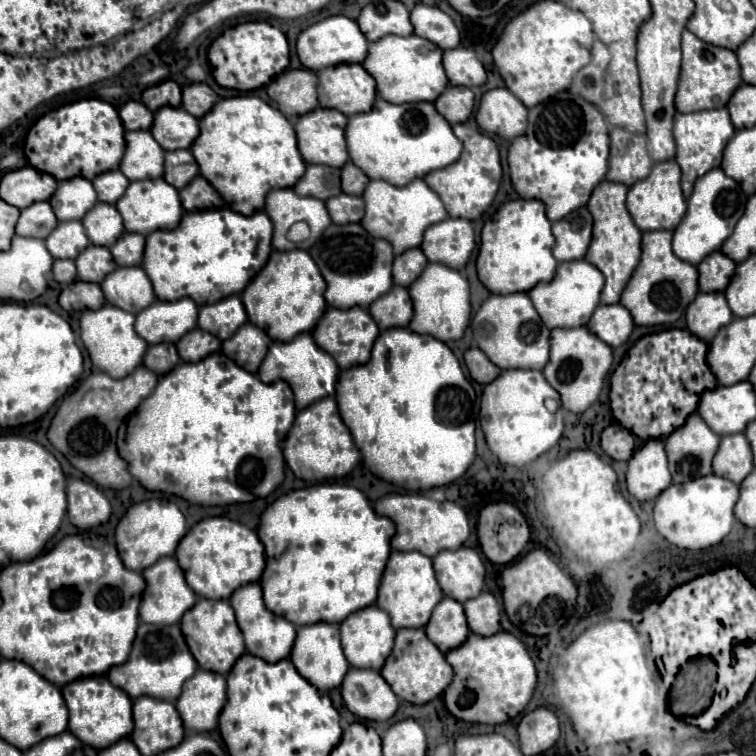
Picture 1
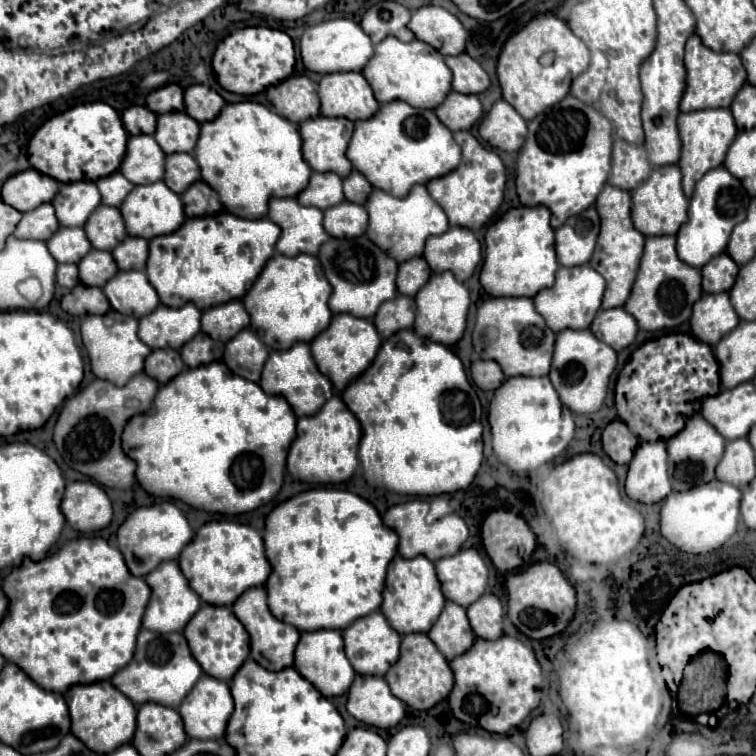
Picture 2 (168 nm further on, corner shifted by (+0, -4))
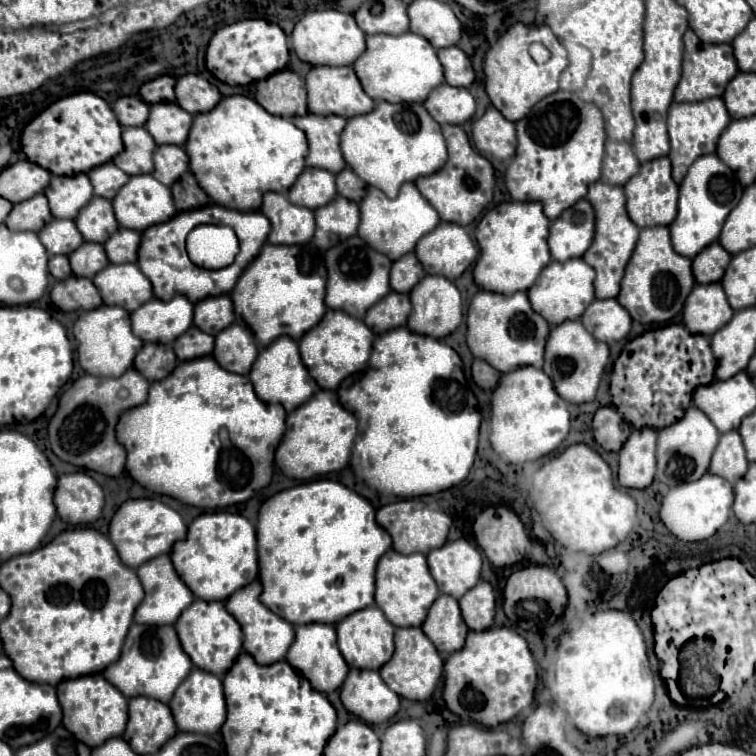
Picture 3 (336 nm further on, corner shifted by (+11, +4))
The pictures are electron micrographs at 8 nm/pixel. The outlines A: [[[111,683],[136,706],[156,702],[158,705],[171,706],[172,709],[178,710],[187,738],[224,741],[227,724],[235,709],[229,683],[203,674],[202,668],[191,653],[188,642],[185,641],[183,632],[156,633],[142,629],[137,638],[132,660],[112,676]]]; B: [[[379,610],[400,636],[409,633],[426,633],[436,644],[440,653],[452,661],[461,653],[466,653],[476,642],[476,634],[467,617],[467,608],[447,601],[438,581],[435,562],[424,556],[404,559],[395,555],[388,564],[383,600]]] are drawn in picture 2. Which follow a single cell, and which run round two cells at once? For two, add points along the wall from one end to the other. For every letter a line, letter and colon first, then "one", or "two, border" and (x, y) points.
A: two, border (202, 673), (180, 702), (177, 709)
B: two, border (447, 601), (427, 631), (428, 633)

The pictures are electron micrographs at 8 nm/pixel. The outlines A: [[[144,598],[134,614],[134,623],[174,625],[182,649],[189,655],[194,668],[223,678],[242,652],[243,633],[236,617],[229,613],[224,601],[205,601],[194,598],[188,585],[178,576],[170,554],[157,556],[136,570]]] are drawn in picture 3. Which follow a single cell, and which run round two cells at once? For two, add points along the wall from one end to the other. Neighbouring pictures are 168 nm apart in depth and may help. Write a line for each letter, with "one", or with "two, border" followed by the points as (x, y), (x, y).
A: two, border (194, 598), (178, 616), (174, 624)

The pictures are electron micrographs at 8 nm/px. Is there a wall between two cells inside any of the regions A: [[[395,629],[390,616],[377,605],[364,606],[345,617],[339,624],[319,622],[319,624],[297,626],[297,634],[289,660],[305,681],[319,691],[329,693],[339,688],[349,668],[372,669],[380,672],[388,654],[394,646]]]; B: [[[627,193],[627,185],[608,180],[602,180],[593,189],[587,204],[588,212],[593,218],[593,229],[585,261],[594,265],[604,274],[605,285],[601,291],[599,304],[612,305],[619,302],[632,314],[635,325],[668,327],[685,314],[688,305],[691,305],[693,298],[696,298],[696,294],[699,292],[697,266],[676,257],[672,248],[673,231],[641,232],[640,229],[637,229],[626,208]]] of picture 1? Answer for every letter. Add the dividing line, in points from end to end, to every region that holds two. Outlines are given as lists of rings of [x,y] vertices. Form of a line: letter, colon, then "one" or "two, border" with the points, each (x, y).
A: two, border (339, 624), (340, 646), (343, 655), (351, 666)
B: two, border (642, 232), (640, 238), (640, 257), (627, 283), (621, 290), (619, 301)

